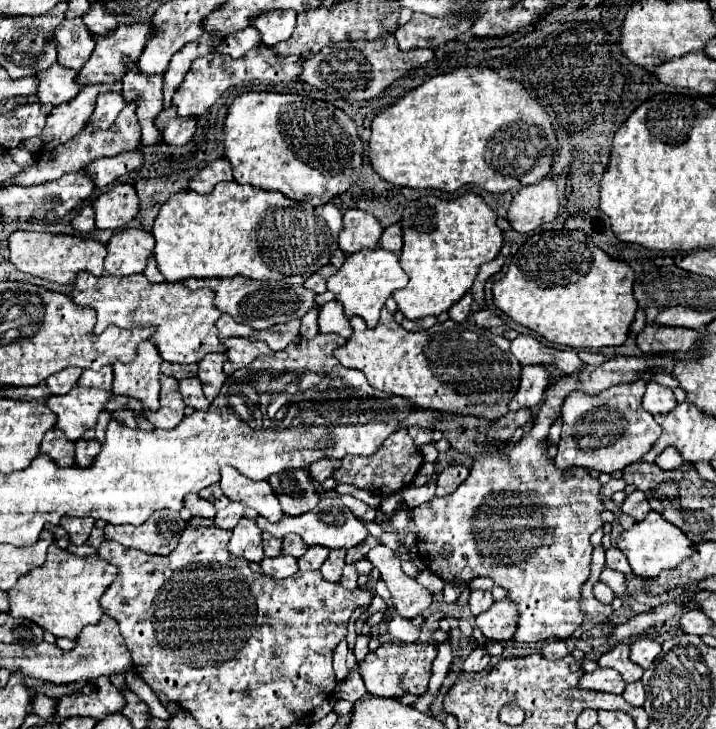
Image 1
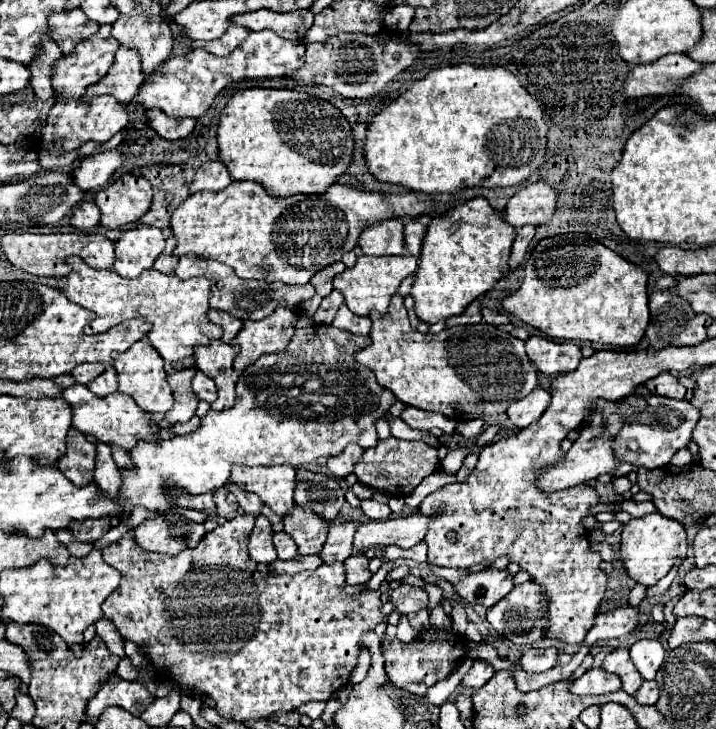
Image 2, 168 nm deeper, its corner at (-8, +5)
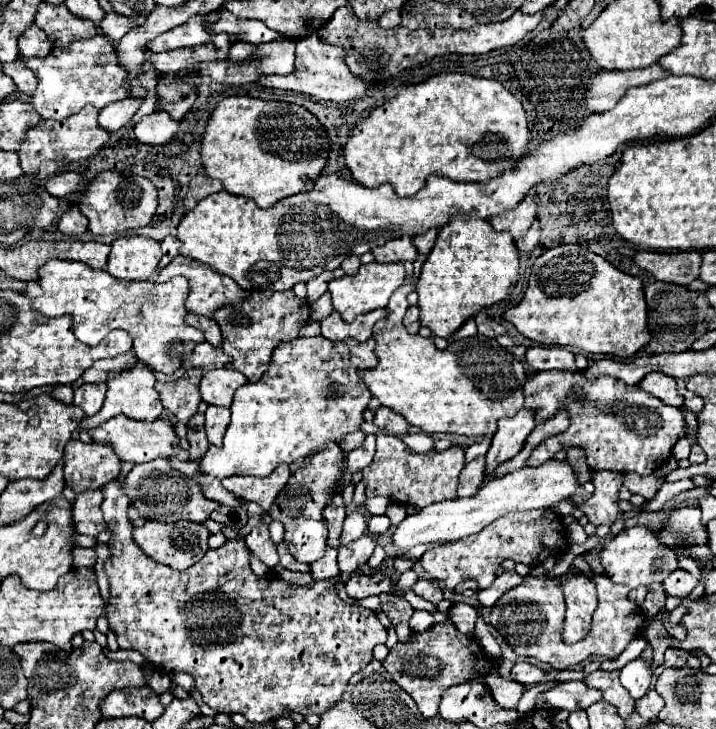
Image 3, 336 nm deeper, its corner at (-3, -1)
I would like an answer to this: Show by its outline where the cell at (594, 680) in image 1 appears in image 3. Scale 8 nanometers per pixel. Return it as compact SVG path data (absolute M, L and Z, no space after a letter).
M565 681L561 687L549 689L537 697L537 709L549 707L549 709L587 709L589 705L603 699L603 693L599 689L591 689L583 681Z

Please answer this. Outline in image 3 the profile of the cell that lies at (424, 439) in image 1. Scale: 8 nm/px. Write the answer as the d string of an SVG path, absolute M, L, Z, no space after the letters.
M379 407L377 413L375 413L373 423L379 429L383 429L385 433L391 433L391 435L407 435L411 431L409 421L403 415L399 415L393 409L389 409L389 407Z

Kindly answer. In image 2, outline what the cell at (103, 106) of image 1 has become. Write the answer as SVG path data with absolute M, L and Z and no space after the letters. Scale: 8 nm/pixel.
M110 95L94 97L90 101L82 101L82 99L66 101L66 103L60 101L50 109L48 123L42 129L40 147L50 153L60 153L60 151L68 153L68 151L82 147L88 141L104 143L112 135L116 135L120 129L124 129L126 125L128 125L128 113L124 111L124 105L116 99L112 99Z

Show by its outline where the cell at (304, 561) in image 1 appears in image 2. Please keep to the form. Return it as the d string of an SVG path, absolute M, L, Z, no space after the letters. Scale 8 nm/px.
M336 521L336 523L332 523L330 533L328 533L328 541L320 553L324 563L346 561L352 555L352 541L354 541L356 529L358 529L358 521Z

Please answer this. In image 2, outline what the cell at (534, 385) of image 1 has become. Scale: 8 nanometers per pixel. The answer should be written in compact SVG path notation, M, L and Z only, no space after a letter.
M536 387L536 391L532 391L532 395L526 395L524 399L512 403L512 407L508 407L506 415L516 429L524 429L524 427L532 425L536 419L540 419L542 413L548 409L548 405L550 405L550 393L542 387Z

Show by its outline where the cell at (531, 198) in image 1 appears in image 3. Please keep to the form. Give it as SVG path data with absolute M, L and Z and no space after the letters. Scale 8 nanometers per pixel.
M527 195L515 209L509 209L505 215L493 217L491 225L495 231L509 231L513 239L521 239L535 219L537 219L537 203L531 195Z

